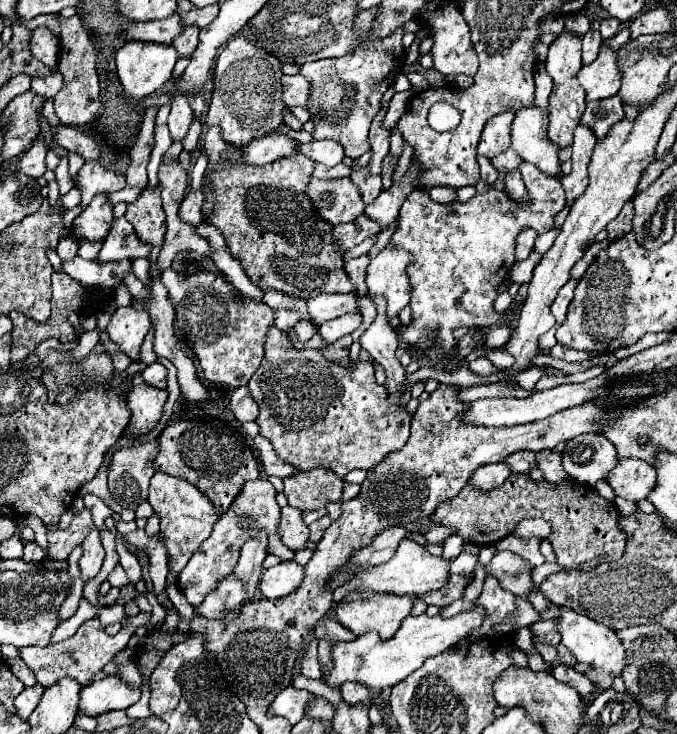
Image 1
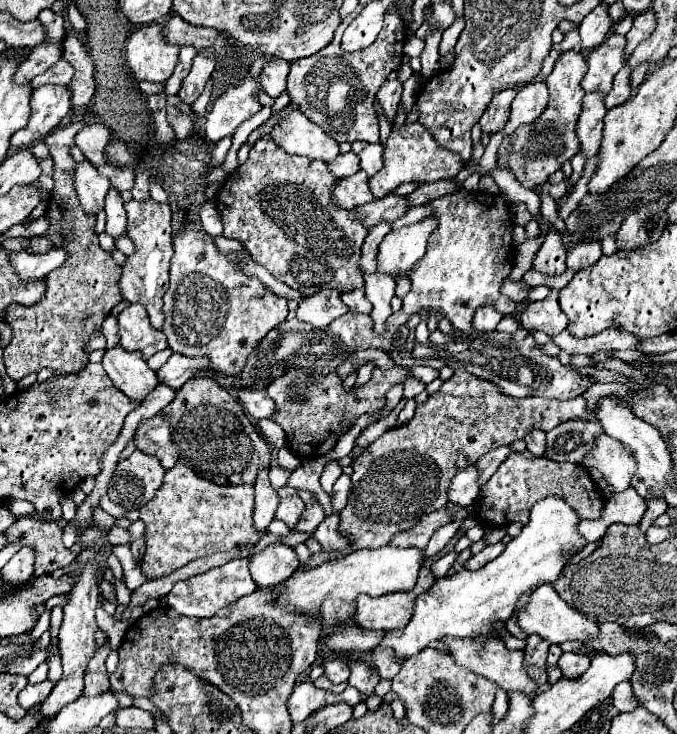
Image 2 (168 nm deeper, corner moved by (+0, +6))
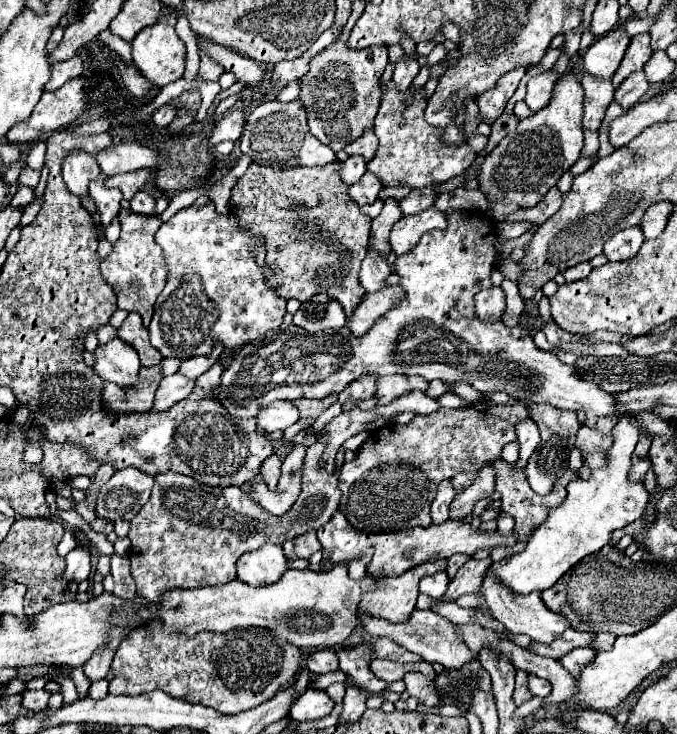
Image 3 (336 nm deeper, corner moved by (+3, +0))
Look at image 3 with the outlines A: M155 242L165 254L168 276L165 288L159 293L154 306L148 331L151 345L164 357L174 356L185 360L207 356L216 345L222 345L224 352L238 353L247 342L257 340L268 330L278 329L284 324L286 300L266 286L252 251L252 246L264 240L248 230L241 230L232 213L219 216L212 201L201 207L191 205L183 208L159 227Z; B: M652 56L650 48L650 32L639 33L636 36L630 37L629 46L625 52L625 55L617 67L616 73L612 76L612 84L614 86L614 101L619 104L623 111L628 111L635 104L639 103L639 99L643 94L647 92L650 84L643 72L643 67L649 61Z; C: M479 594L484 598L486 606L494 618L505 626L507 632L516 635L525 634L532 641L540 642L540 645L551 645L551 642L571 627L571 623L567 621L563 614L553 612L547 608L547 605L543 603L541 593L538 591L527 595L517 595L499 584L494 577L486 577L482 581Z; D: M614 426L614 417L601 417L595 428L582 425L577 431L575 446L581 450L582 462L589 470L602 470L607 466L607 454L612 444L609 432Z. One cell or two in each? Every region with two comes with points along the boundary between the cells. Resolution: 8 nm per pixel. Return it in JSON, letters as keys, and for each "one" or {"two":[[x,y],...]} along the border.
{"A":"one","B":{"two":[[642,71],[637,70],[630,73],[616,88]]},"C":"one","D":"one"}

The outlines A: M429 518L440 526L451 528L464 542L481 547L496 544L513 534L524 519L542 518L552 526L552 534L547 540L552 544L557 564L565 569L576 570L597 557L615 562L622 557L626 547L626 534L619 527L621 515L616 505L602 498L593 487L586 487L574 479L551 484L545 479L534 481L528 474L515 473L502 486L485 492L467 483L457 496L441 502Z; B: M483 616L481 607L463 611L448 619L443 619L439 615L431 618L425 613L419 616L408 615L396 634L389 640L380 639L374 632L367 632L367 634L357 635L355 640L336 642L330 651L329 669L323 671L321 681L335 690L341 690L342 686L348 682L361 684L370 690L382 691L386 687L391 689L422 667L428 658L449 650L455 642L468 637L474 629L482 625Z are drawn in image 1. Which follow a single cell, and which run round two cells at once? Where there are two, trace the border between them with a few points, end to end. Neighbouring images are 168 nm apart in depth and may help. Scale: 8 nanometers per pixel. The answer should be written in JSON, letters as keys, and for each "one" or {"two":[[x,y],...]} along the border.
{"A":"one","B":"one"}

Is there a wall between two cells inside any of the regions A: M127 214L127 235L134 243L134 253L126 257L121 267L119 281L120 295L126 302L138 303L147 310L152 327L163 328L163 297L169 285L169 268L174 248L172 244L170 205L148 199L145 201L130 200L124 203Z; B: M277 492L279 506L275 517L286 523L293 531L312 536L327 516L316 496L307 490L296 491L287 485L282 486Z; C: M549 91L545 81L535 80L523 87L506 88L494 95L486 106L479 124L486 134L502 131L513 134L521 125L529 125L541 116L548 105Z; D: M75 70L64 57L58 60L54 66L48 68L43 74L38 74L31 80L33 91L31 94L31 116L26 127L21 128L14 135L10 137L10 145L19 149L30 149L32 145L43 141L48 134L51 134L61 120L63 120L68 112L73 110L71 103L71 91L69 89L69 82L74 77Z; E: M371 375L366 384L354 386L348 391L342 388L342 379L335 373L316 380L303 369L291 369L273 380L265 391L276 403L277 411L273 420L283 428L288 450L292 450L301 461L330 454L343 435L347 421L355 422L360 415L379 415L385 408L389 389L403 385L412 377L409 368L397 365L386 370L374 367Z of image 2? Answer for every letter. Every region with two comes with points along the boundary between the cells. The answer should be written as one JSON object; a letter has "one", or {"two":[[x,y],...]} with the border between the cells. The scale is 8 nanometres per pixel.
{"A":"one","B":{"two":[[298,491],[297,494],[302,500],[304,508],[293,528]]},"C":{"two":[[518,88],[516,95],[511,101],[510,112],[502,130]]},"D":{"two":[[68,85],[44,84],[33,89]]},"E":"one"}

